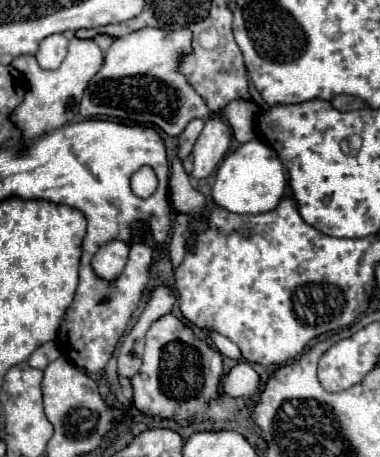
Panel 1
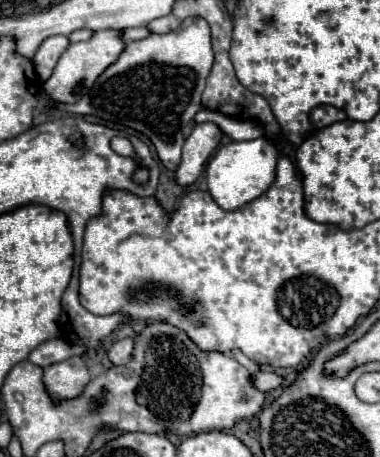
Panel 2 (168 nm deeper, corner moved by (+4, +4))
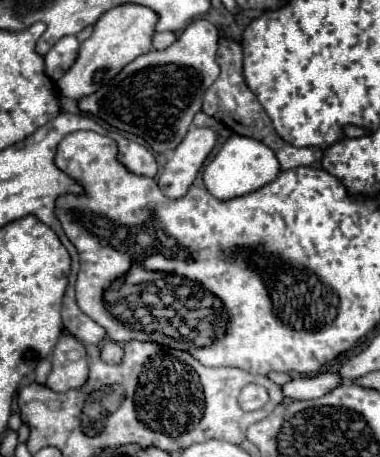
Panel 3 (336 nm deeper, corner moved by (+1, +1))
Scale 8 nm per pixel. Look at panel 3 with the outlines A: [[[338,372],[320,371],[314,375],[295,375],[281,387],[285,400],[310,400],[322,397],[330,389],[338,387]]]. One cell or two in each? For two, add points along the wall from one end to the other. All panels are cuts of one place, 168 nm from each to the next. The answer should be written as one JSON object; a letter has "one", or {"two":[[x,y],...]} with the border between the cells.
{"A":"one"}

